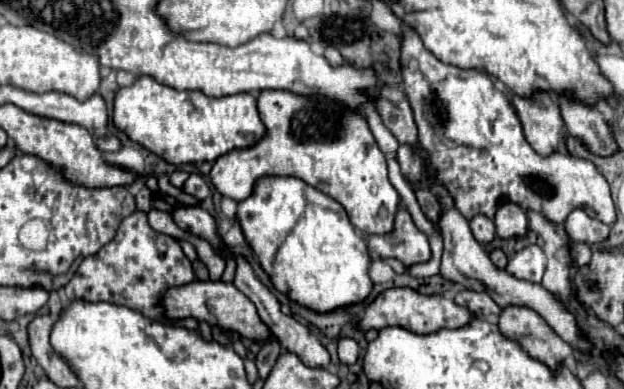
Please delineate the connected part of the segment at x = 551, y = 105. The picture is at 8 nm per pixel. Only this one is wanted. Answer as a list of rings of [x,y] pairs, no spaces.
[[[537,92],[531,98],[513,96],[513,106],[523,124],[527,142],[541,156],[549,156],[559,150],[559,144],[565,140],[563,118],[559,104],[547,92]]]

